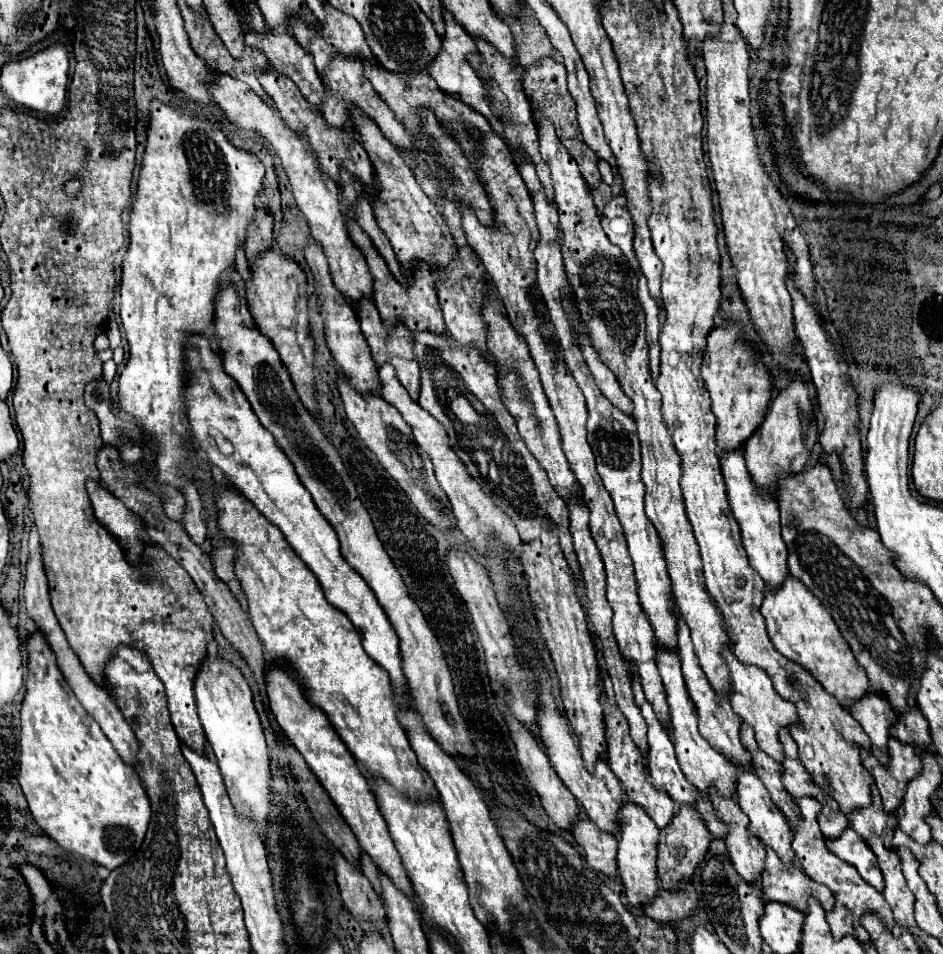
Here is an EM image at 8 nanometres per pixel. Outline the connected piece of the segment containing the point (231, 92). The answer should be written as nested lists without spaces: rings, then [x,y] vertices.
[[[215,72],[215,80],[207,84],[207,88],[211,88],[213,100],[223,108],[227,118],[233,120],[237,128],[257,132],[259,138],[263,138],[275,148],[289,176],[295,202],[309,222],[311,236],[321,244],[323,254],[329,260],[331,276],[337,290],[345,294],[351,304],[355,304],[359,296],[367,296],[371,300],[371,288],[373,288],[371,272],[367,268],[367,262],[363,260],[363,252],[359,252],[359,248],[355,248],[355,244],[351,244],[351,238],[347,236],[347,224],[343,224],[343,210],[339,204],[339,188],[337,184],[333,184],[331,176],[323,176],[323,172],[319,172],[319,164],[315,164],[315,156],[307,152],[307,144],[303,144],[303,136],[299,136],[299,132],[291,132],[291,128],[279,116],[277,108],[269,106],[261,96],[257,96],[241,80]]]

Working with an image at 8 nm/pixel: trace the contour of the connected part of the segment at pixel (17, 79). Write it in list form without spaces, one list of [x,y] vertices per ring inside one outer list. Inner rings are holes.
[[[53,44],[47,50],[35,54],[33,58],[11,60],[9,64],[5,64],[1,70],[1,84],[3,84],[3,92],[11,100],[15,100],[31,110],[57,114],[57,112],[65,110],[65,106],[67,106],[67,80],[69,80],[67,72],[69,72],[67,50],[63,44]]]

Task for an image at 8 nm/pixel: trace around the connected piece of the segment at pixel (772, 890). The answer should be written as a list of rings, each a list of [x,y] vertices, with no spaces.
[[[767,848],[761,890],[765,892],[767,900],[787,904],[803,914],[807,912],[807,900],[811,896],[815,896],[827,912],[835,908],[835,898],[831,890],[811,880],[805,872],[795,868],[795,864],[783,864],[771,848]]]

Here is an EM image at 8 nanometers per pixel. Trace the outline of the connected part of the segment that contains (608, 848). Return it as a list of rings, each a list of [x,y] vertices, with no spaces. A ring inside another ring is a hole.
[[[581,818],[573,828],[573,838],[583,850],[583,858],[589,868],[617,878],[617,838],[599,830],[591,820]]]

